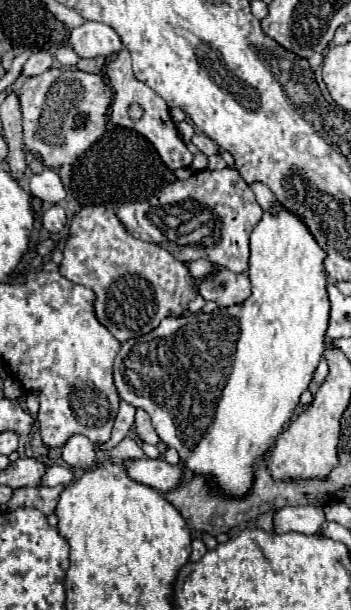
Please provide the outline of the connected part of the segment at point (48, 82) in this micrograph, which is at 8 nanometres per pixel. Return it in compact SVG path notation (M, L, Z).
M52 67L42 75L28 77L20 91L24 151L40 157L50 169L60 169L66 163L74 165L104 135L110 101L112 89L100 73L86 73L76 67Z

